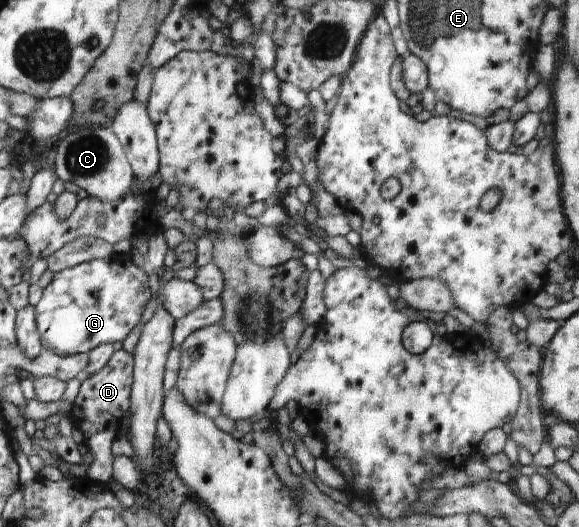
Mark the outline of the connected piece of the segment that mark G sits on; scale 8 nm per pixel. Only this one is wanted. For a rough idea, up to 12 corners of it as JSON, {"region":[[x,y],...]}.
{"region":[[130,252],[56,272],[44,348],[123,342],[151,298]]}

